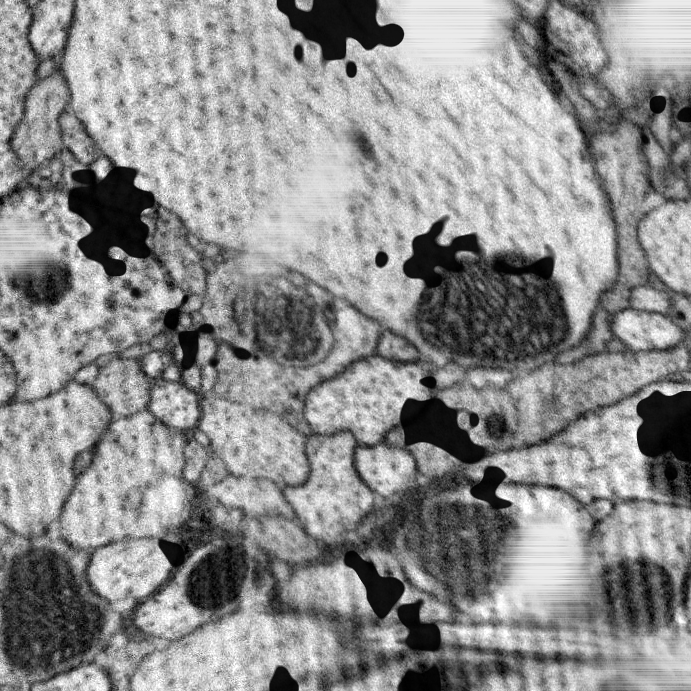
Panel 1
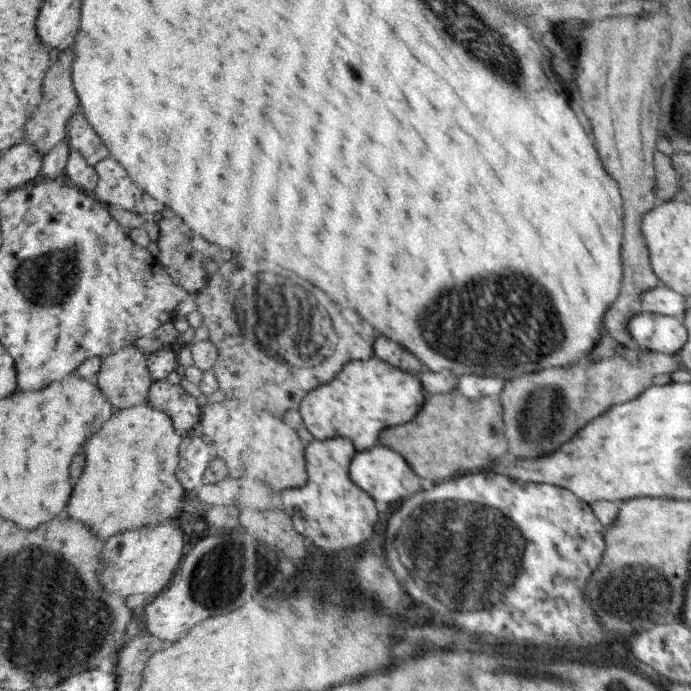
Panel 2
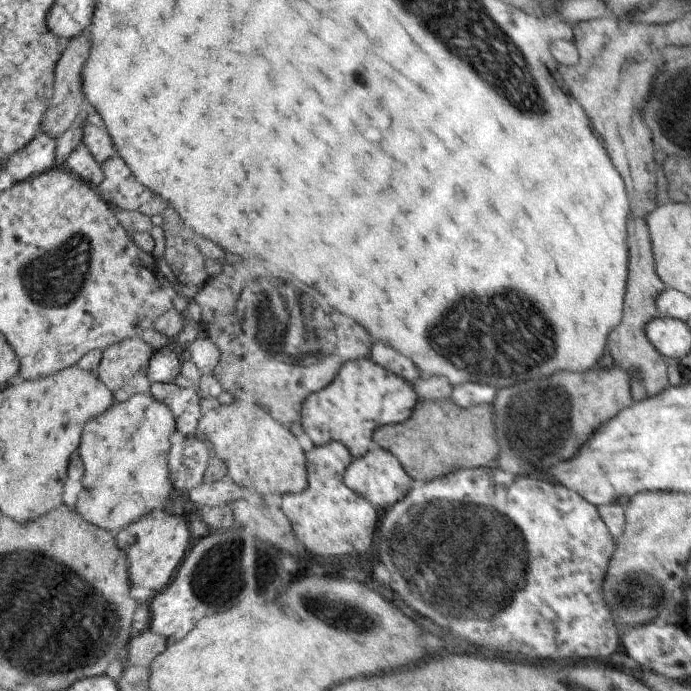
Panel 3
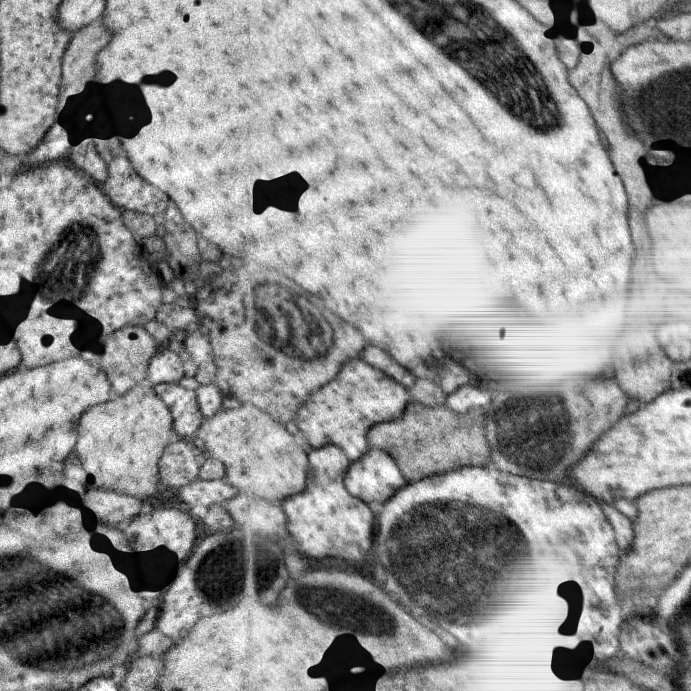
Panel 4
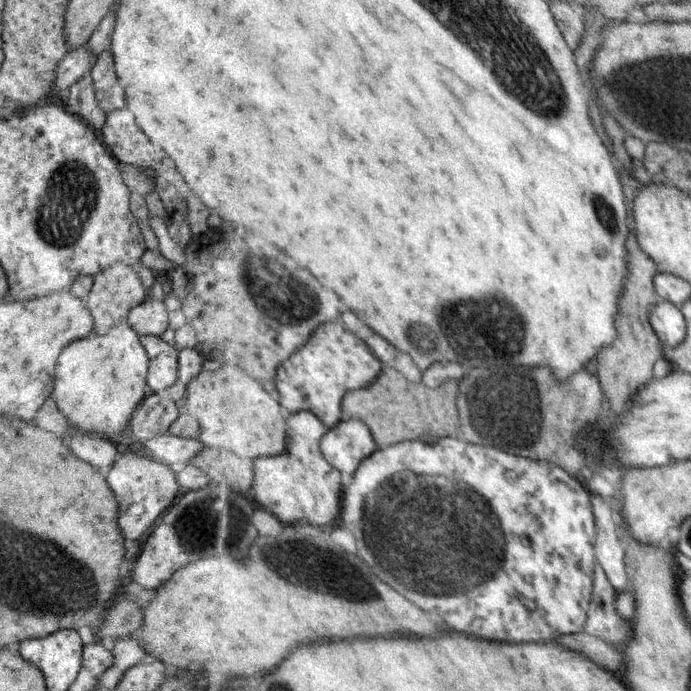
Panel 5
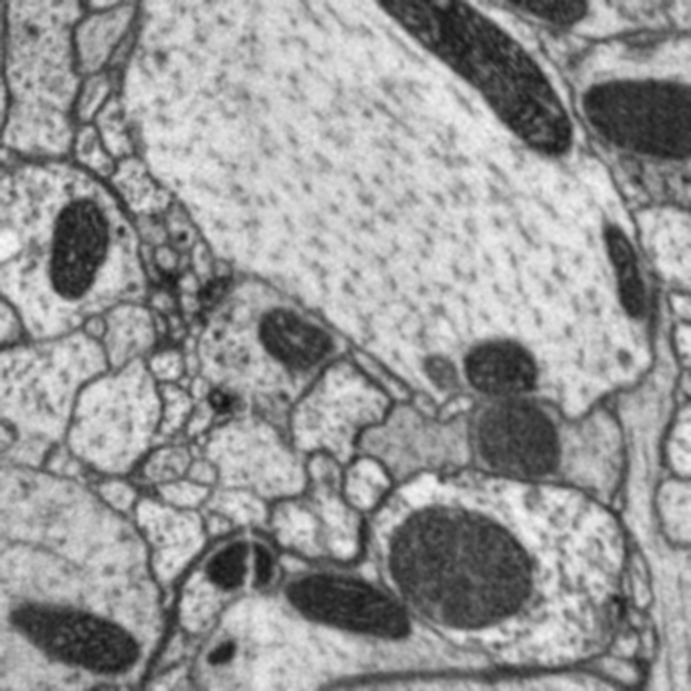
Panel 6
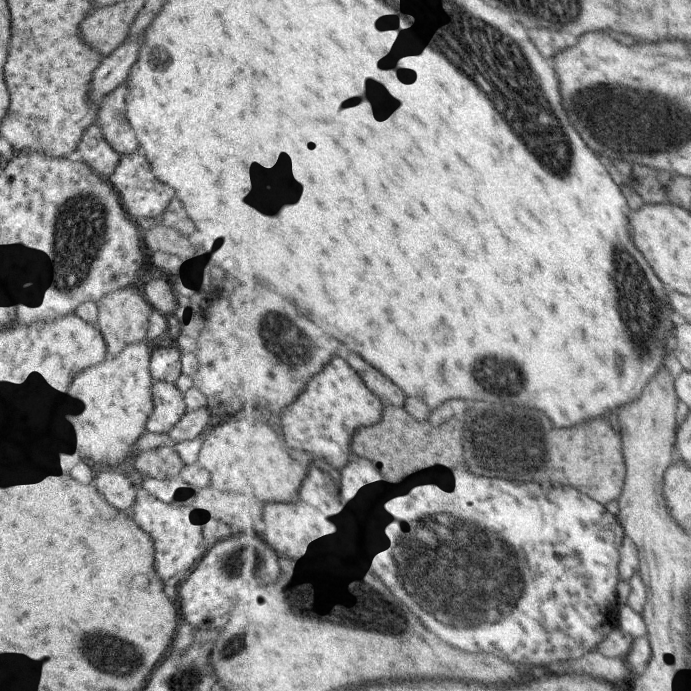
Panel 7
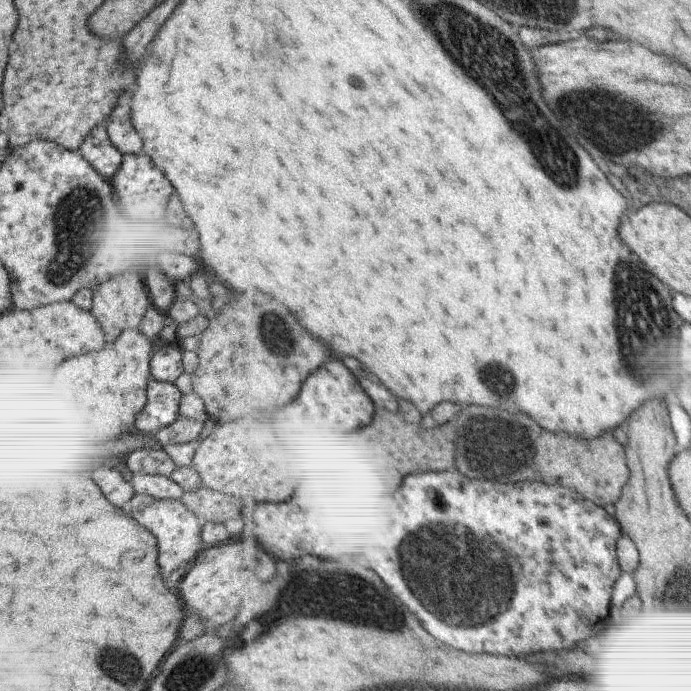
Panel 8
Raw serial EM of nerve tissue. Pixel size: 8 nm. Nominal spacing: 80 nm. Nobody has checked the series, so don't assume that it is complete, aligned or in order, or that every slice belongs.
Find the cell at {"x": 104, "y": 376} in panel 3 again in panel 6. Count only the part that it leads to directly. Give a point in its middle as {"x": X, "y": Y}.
{"x": 129, "y": 331}

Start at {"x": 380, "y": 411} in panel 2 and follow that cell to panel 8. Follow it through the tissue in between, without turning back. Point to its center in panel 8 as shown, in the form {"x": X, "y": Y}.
{"x": 331, "y": 404}

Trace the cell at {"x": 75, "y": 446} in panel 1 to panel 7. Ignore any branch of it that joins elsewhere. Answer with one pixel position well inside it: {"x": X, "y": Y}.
{"x": 30, "y": 366}

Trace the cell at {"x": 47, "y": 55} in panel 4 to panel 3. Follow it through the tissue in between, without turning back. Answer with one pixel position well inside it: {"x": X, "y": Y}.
{"x": 23, "y": 52}

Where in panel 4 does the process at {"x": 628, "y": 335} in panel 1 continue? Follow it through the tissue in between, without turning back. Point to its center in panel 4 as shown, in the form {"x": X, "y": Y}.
{"x": 680, "y": 339}

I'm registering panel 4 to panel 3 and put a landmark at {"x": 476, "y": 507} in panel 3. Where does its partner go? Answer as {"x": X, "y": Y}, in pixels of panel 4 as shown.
{"x": 476, "y": 507}

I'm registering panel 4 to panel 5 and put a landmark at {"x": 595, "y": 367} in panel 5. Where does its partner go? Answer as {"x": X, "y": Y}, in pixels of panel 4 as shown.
{"x": 613, "y": 389}

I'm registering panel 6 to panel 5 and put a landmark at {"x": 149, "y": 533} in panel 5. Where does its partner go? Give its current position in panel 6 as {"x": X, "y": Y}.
{"x": 177, "y": 580}

